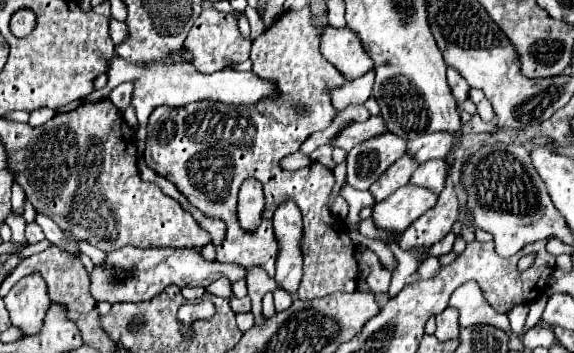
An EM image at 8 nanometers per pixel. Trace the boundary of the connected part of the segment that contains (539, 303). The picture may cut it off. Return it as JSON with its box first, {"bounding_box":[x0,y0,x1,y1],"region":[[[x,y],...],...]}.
{"bounding_box":[524,293,549,331],"region":[[[546,293],[541,294],[539,298],[535,299],[533,302],[530,302],[530,310],[527,316],[527,321],[524,328],[526,331],[531,327],[537,324],[539,319],[542,316],[542,313],[546,307],[549,296]]]}

